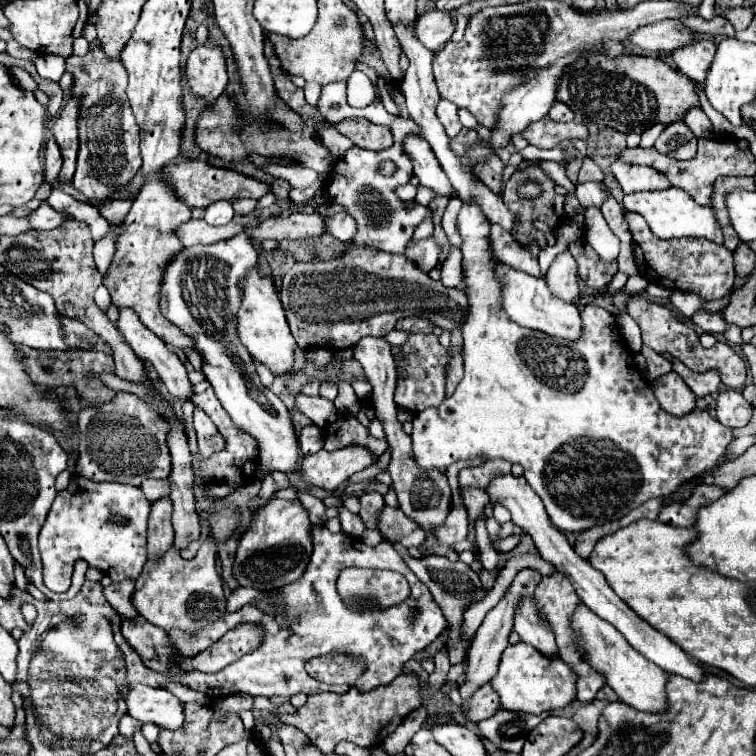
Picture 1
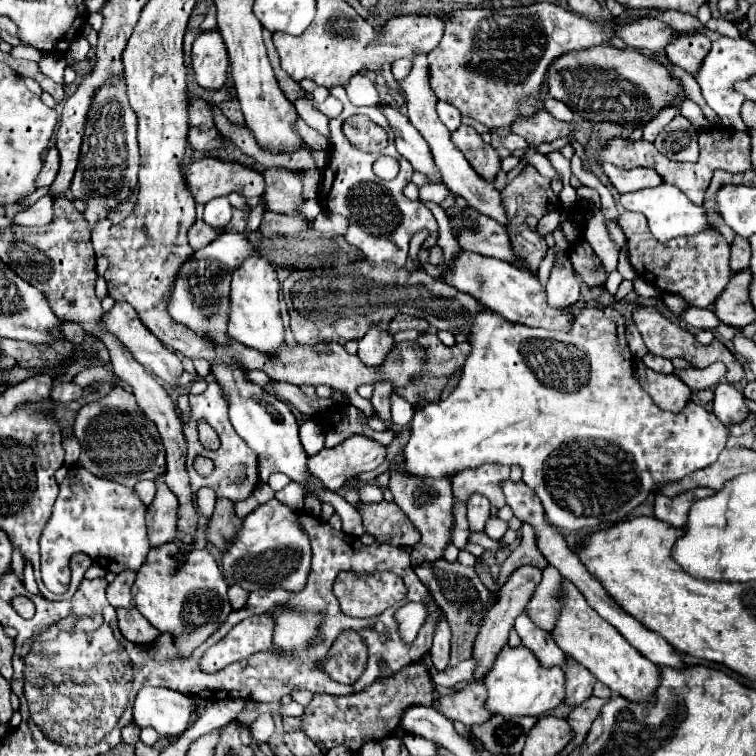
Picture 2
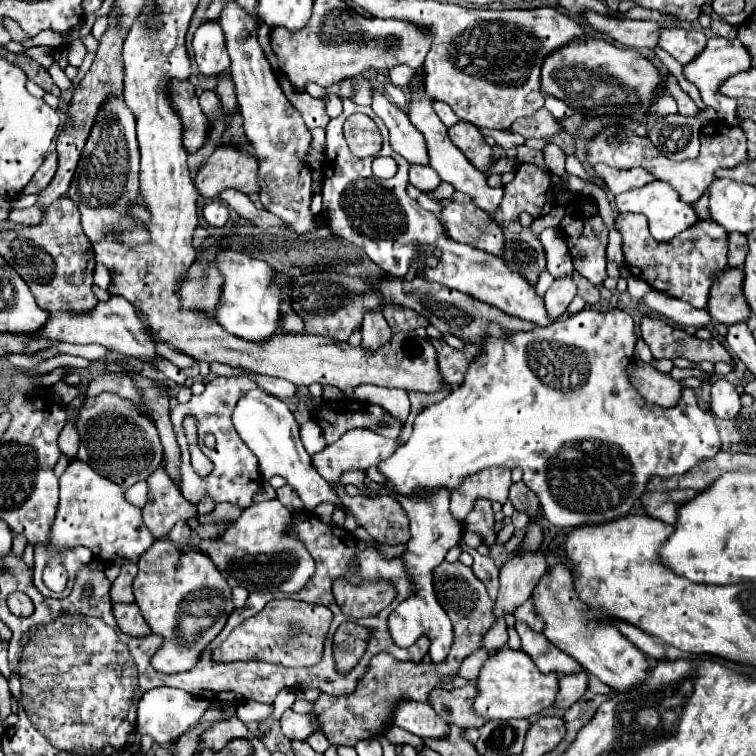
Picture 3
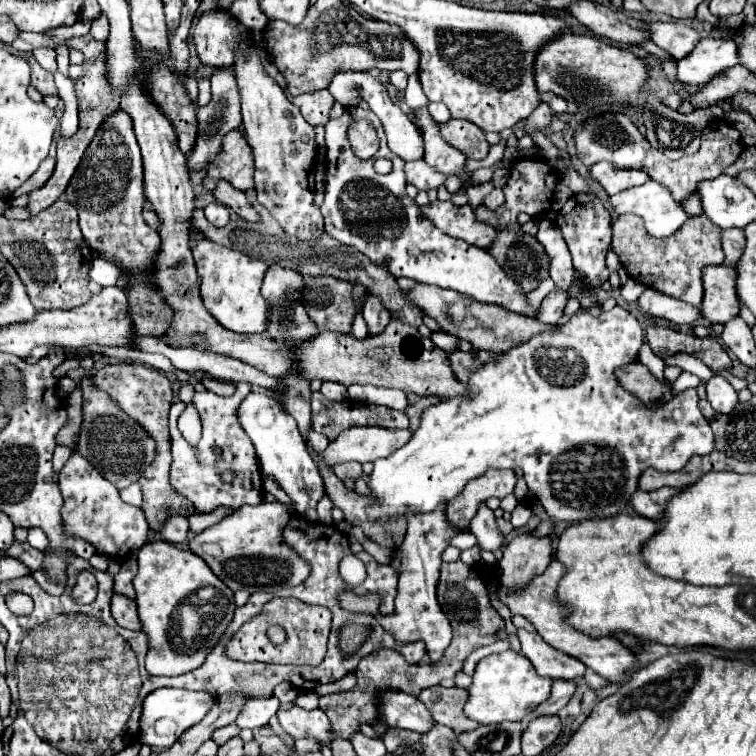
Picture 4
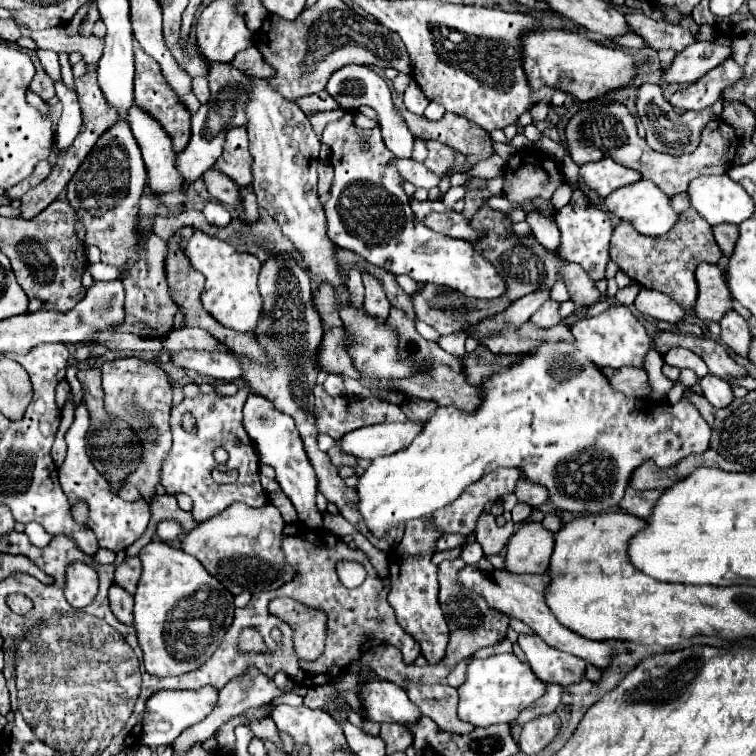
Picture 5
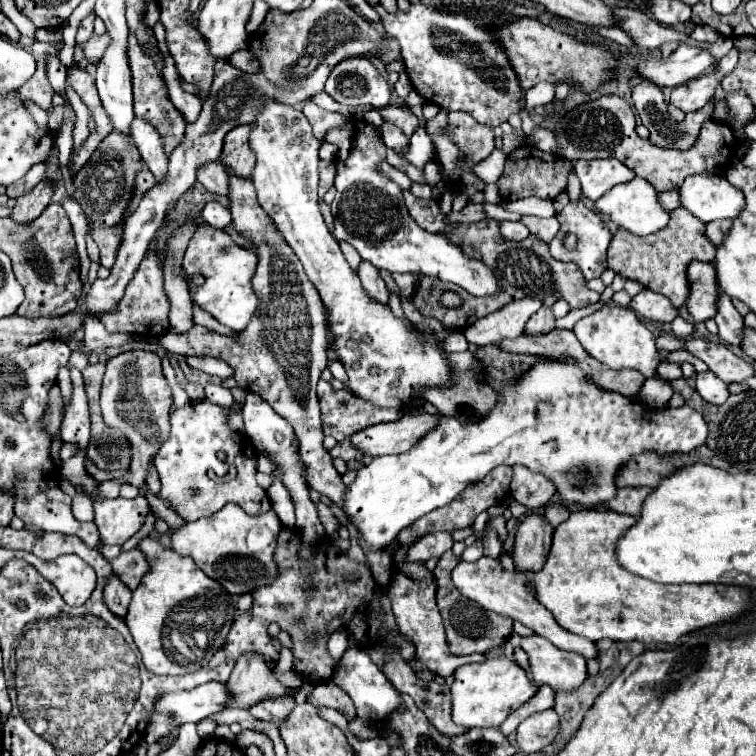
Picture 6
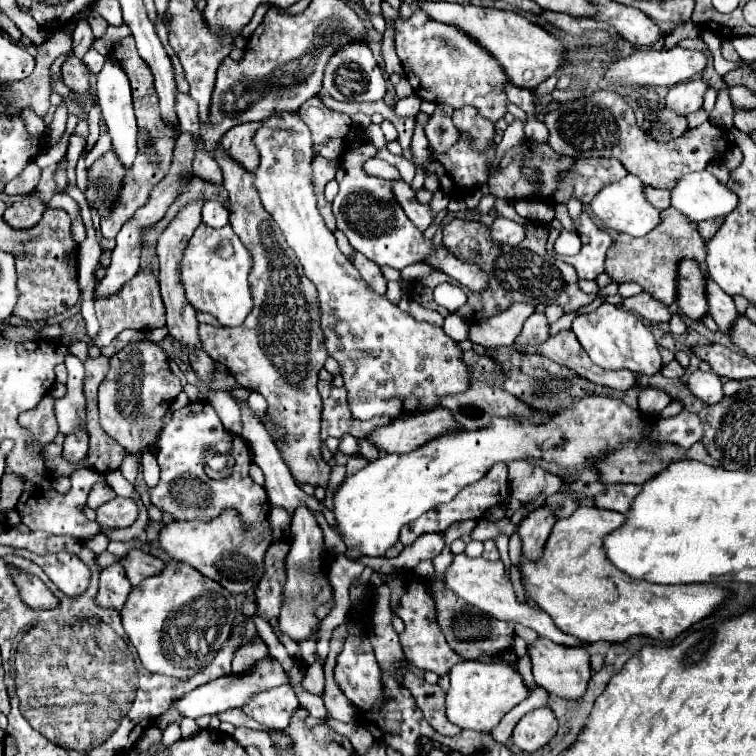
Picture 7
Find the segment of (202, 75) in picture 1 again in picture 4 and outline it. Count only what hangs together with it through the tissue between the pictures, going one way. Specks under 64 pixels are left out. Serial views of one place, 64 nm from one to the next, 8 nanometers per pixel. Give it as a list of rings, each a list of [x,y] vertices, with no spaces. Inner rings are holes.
[[[212,10],[200,18],[194,30],[194,44],[204,66],[226,68],[234,64],[240,32],[232,26],[232,18],[224,10]]]

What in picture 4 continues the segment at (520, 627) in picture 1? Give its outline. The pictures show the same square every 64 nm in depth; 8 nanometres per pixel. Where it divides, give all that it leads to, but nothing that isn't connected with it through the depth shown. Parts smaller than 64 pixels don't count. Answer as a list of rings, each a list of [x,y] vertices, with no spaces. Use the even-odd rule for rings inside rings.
[[[518,628],[518,638],[522,642],[522,654],[534,664],[540,676],[548,676],[554,680],[574,680],[574,682],[582,680],[586,666],[580,660],[546,644],[538,632]]]

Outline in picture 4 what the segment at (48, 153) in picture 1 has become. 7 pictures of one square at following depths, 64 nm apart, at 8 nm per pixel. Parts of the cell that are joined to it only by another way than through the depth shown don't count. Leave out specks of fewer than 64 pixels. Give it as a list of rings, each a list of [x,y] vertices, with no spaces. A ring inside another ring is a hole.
[[[46,158],[46,160],[40,164],[40,168],[30,176],[30,180],[26,180],[26,182],[14,192],[14,196],[30,194],[32,190],[42,188],[42,186],[48,182],[48,178],[52,176],[52,172],[54,172],[54,164],[56,164],[56,158]]]

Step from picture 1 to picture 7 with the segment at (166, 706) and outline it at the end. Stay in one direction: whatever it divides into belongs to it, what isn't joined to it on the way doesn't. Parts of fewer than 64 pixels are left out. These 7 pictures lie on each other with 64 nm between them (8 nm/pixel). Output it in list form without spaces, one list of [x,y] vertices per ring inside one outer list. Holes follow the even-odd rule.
[[[264,658],[258,666],[252,668],[252,672],[244,674],[244,676],[224,676],[224,678],[218,678],[218,680],[212,680],[212,682],[206,682],[198,688],[194,688],[192,692],[180,696],[178,700],[172,702],[172,706],[180,712],[180,716],[186,716],[186,718],[200,718],[200,716],[210,716],[210,714],[220,714],[228,708],[238,708],[238,706],[244,706],[246,702],[252,700],[252,696],[256,696],[258,692],[264,692],[268,688],[274,688],[274,686],[282,686],[282,684],[288,684],[289,677],[287,672],[280,666],[278,660],[272,660],[272,658]]]

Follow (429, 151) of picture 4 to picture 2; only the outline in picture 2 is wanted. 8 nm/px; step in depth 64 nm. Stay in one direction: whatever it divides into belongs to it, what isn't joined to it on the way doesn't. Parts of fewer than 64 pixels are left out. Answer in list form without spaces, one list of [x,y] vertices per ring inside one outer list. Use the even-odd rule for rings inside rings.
[[[416,52],[416,56],[412,58],[410,74],[404,80],[400,80],[400,88],[404,92],[406,106],[408,106],[408,120],[414,124],[414,128],[428,142],[428,146],[432,150],[432,156],[434,156],[434,162],[440,168],[444,184],[450,188],[450,192],[454,196],[462,196],[466,200],[466,204],[470,208],[474,208],[476,212],[480,212],[484,216],[490,216],[490,218],[505,226],[508,219],[502,204],[500,191],[496,190],[490,182],[482,180],[482,176],[478,176],[474,172],[474,168],[468,164],[464,154],[452,144],[448,128],[440,122],[440,118],[436,114],[436,102],[438,100],[436,100],[436,96],[432,96],[432,90],[430,90],[430,84],[428,84],[428,58],[426,56],[428,56],[426,52]]]

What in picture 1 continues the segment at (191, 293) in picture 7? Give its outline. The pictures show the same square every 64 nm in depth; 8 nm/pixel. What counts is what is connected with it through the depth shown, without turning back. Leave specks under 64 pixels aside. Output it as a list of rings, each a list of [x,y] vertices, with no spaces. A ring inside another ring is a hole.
[[[254,266],[244,280],[244,298],[238,312],[238,336],[250,350],[250,354],[258,362],[262,362],[274,376],[284,376],[294,370],[294,354],[298,350],[298,344],[288,328],[280,298],[274,292],[274,280],[268,276],[258,276],[258,266]]]

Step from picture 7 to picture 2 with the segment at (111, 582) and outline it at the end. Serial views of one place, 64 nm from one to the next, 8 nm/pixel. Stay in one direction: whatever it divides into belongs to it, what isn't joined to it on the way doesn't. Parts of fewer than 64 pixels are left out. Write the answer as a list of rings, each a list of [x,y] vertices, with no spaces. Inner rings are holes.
[[[120,608],[118,626],[126,640],[132,640],[134,644],[140,644],[144,648],[150,648],[154,640],[160,636],[160,632],[152,624],[148,624],[148,620],[144,620],[144,616],[138,610]]]

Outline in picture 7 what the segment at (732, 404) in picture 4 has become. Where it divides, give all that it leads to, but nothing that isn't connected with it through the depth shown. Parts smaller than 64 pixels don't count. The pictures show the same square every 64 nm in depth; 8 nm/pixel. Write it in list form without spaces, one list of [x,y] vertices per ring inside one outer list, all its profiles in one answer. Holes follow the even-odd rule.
[[[702,370],[692,372],[688,380],[688,388],[694,396],[698,396],[706,404],[716,404],[724,398],[722,380],[714,372],[702,372]]]

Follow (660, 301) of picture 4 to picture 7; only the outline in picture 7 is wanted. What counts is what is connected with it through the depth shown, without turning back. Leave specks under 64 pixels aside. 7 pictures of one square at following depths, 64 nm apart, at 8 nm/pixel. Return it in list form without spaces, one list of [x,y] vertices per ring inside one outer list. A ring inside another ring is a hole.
[[[640,292],[632,298],[626,298],[622,302],[622,308],[626,308],[626,310],[630,310],[630,312],[634,312],[634,314],[650,320],[650,322],[670,322],[670,318],[672,318],[670,308],[666,304],[658,302],[648,292]]]

